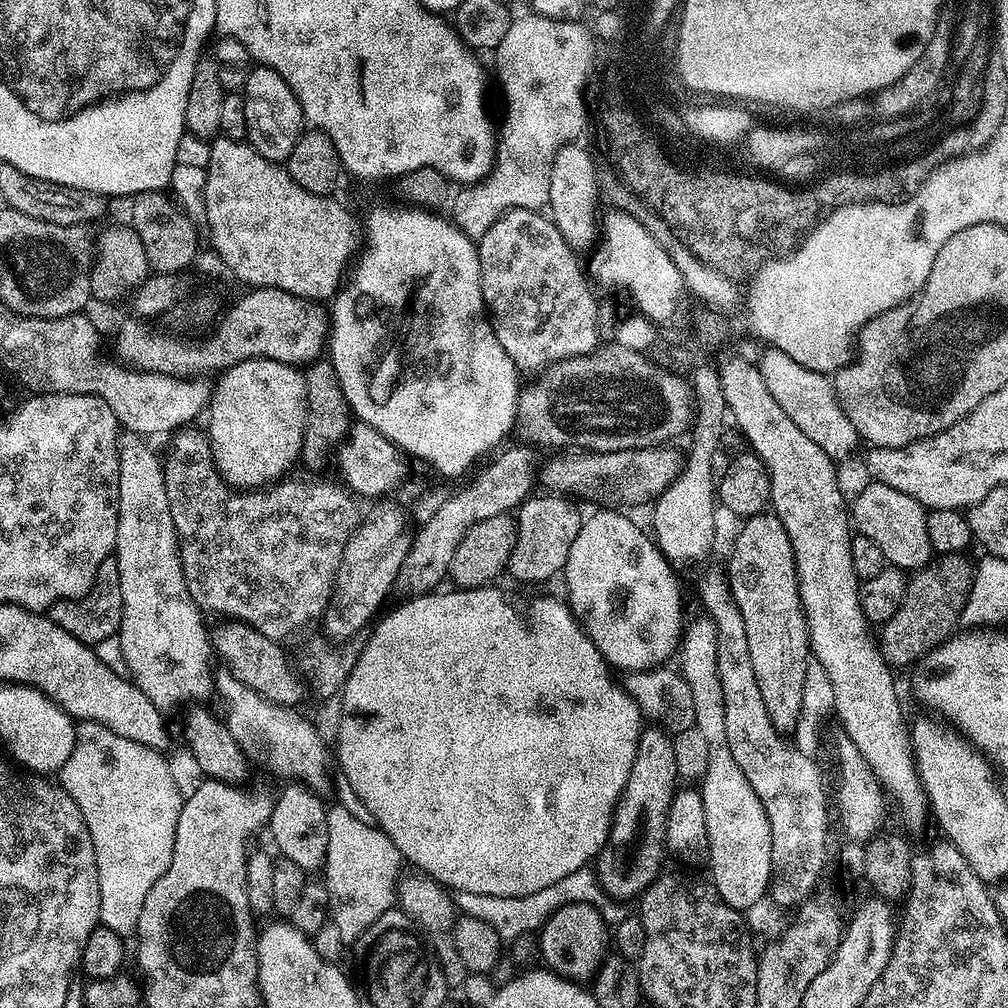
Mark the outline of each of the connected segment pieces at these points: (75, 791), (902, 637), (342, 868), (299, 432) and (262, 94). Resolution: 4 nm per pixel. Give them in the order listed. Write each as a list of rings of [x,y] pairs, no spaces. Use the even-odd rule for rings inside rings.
[[[80,722],[76,724],[76,744],[58,773],[60,787],[66,794],[70,794],[70,798],[74,798],[78,810],[82,810],[86,830],[90,830],[90,842],[94,842],[94,858],[98,866],[98,890],[100,891],[100,924],[125,938],[131,937],[136,931],[138,914],[142,914],[142,902],[146,902],[146,894],[150,894],[150,886],[154,886],[154,882],[158,882],[158,878],[162,878],[162,874],[166,874],[170,866],[174,854],[174,834],[178,830],[178,814],[184,805],[182,791],[180,792],[179,786],[176,785],[176,780],[172,777],[167,762],[160,755],[157,749],[142,746],[130,738],[122,738],[122,734],[114,734],[114,730],[104,728],[100,724]]]
[[[963,552],[937,555],[909,579],[902,606],[894,610],[894,618],[887,620],[878,632],[880,652],[893,669],[915,665],[953,635],[960,624],[962,610],[966,610],[976,577],[976,564],[968,558]]]
[[[328,808],[328,845],[322,883],[328,887],[330,922],[338,926],[345,946],[355,945],[359,936],[374,926],[382,914],[397,907],[398,885],[402,879],[400,851],[381,828],[360,816],[348,808]]]
[[[239,360],[234,367],[223,369],[218,377],[220,377],[220,381],[215,381],[212,399],[206,409],[206,417],[208,416],[206,435],[208,443],[212,446],[212,457],[216,463],[217,470],[220,472],[220,477],[237,490],[260,490],[265,486],[277,483],[281,478],[287,477],[291,473],[288,471],[291,470],[292,463],[297,463],[300,460],[300,447],[304,441],[304,423],[308,417],[303,371],[299,367],[283,364],[282,362],[274,362],[273,360]]]
[[[256,66],[246,78],[242,95],[246,106],[247,143],[258,150],[262,158],[277,162],[287,161],[290,150],[294,150],[300,133],[306,128],[300,103],[298,98],[294,98],[290,86],[286,86],[286,82],[282,82],[282,78],[274,70]]]

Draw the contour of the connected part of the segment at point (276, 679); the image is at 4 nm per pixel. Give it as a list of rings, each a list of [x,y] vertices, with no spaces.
[[[229,619],[226,624],[214,628],[210,639],[212,641],[213,651],[217,654],[223,667],[238,682],[250,686],[258,694],[262,694],[270,702],[275,704],[295,705],[296,699],[300,696],[300,684],[297,673],[288,665],[288,660],[284,657],[284,652],[277,641],[266,638],[258,630],[254,630],[248,624],[243,624],[241,620]]]

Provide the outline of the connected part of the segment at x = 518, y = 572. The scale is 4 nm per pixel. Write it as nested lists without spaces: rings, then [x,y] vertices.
[[[560,494],[536,495],[529,495],[514,516],[516,541],[506,568],[509,573],[512,571],[512,576],[516,580],[548,580],[551,576],[559,577],[570,558],[570,546],[574,546],[574,538],[578,538],[578,530],[582,523],[582,515],[580,516],[579,510],[572,505],[575,503],[571,499]]]

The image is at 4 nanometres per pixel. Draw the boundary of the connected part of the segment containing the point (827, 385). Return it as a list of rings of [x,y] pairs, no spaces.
[[[771,346],[763,349],[765,352],[758,359],[758,367],[762,374],[762,382],[766,382],[766,390],[774,394],[774,402],[786,410],[786,415],[790,417],[790,422],[810,438],[810,442],[815,442],[826,450],[826,454],[833,462],[841,462],[858,445],[858,437],[854,422],[846,418],[842,406],[836,397],[836,390],[833,381],[825,373],[815,372],[802,362],[794,362],[790,354],[786,354],[781,348]]]

